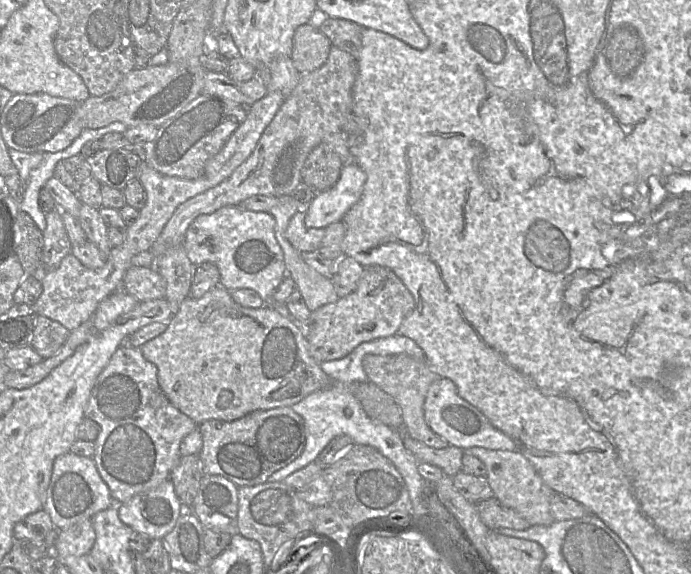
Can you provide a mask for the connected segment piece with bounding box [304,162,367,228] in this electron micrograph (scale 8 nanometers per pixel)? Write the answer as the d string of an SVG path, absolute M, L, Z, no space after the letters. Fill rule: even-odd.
M355 162L343 165L337 183L330 189L319 191L309 202L305 212L305 225L307 227L325 228L331 223L342 221L346 212L360 199L367 175Z

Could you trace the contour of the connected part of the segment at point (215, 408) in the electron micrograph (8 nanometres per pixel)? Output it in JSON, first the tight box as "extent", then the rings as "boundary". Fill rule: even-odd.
{"extent":[140,285,334,425],"boundary":[[[221,285],[213,287],[198,299],[190,296],[185,298],[176,314],[169,319],[166,330],[159,336],[141,345],[140,351],[147,361],[157,367],[158,384],[170,403],[198,425],[209,419],[233,421],[256,410],[292,406],[312,392],[328,388],[334,383],[333,379],[321,369],[319,362],[311,356],[309,344],[301,325],[284,317],[270,305],[263,305],[260,308],[241,306],[233,300],[230,291]]]}

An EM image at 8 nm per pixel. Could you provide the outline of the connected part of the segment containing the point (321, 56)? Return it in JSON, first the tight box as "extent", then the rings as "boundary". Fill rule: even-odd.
{"extent":[290,23,330,74],"boundary":[[[307,23],[295,31],[290,57],[300,74],[308,73],[326,63],[330,48],[329,39],[316,26]]]}

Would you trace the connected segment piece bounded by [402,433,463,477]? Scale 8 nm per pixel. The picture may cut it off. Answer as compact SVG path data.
M402 434L402 442L419 462L435 465L443 470L445 475L453 477L462 469L463 449L454 445L438 449L424 444L409 434Z

